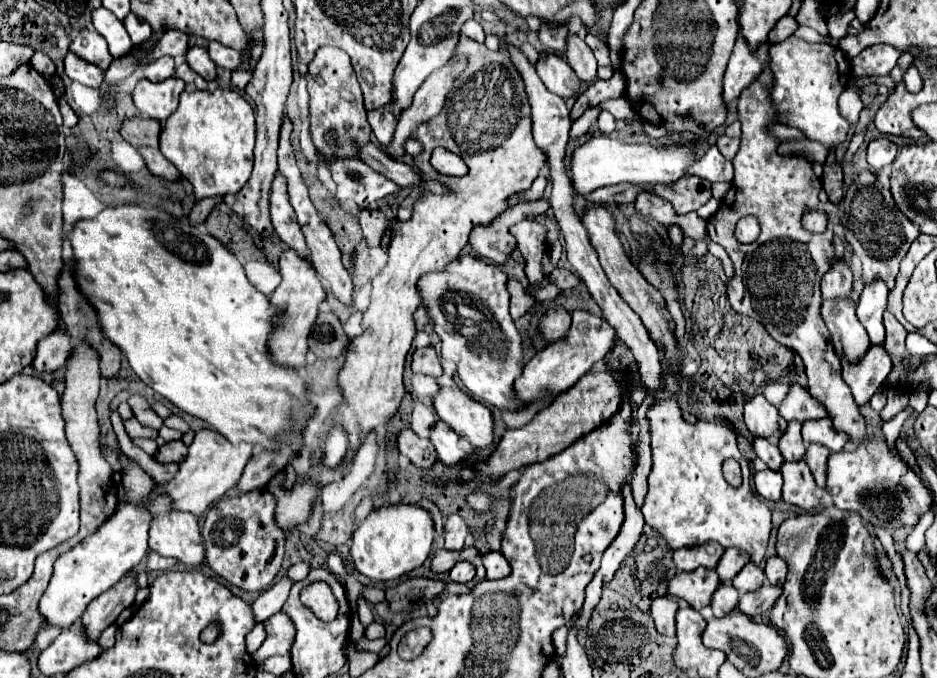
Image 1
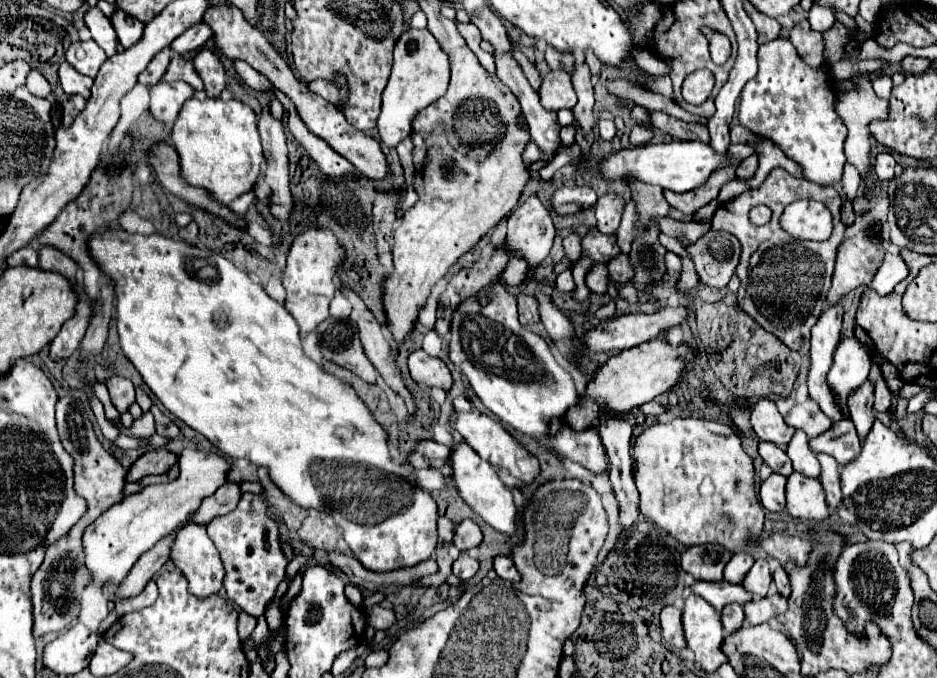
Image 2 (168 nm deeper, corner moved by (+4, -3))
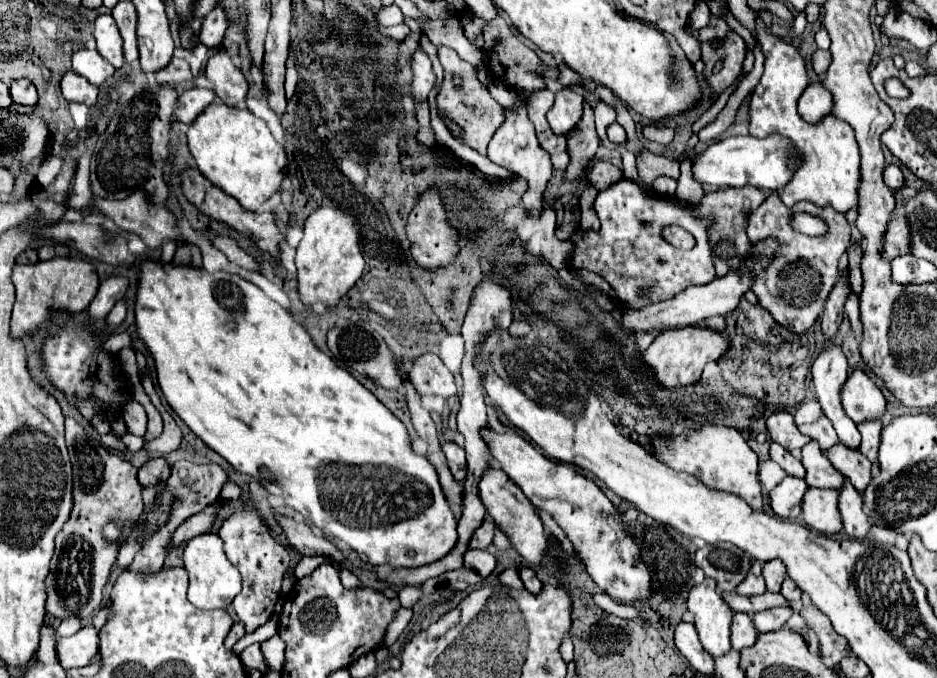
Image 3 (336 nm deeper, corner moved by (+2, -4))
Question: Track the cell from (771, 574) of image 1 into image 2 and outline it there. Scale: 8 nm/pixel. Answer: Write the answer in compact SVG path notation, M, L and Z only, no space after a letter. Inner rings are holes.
M778 567L778 569L774 571L774 583L776 583L778 593L780 593L782 597L788 597L788 595L790 595L790 579L788 579L788 573L786 573L782 567Z

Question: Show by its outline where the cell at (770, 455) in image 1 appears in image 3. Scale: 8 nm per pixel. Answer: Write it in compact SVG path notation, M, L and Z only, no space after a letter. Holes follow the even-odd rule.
M772 444L770 446L770 460L776 462L786 474L796 476L796 478L804 478L804 466L798 458L794 458L786 448L782 448L780 444Z

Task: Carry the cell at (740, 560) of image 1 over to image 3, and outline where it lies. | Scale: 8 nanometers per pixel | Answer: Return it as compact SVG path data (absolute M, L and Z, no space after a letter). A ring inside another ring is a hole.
M752 560L750 564L750 570L746 574L746 578L736 586L736 592L742 594L742 596L754 596L754 594L760 594L766 590L764 586L764 580L762 580L762 574L760 574L760 564L756 560Z

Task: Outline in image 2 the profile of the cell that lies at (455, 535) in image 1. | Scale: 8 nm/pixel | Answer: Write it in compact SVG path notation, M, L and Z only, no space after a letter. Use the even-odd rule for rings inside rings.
M464 519L460 525L456 525L454 547L458 551L468 551L472 547L478 547L482 543L482 539L484 539L484 535L482 535L480 527L472 519Z

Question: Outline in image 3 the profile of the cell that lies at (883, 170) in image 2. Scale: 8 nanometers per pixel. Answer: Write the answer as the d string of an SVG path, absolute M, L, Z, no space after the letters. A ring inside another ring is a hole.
M896 164L886 166L886 168L884 168L884 182L886 182L890 188L898 190L898 188L904 184L904 176L902 176L900 166L896 166Z

